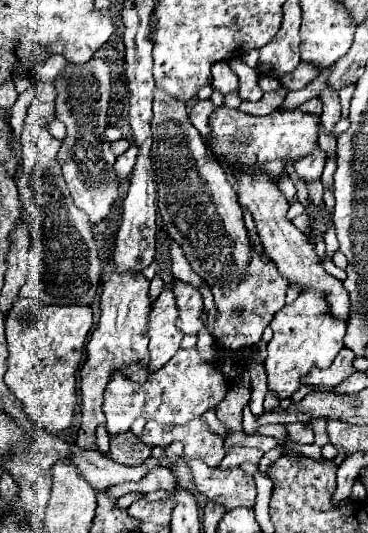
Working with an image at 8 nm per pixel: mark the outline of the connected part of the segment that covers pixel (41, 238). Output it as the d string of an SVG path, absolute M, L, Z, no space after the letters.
M52 55L38 69L38 77L42 85L24 121L24 131L20 137L24 159L22 159L22 169L18 173L20 177L16 175L16 185L18 185L20 201L24 205L24 213L26 217L30 215L32 243L40 247L40 253L42 253L40 301L56 303L56 305L89 305L98 295L98 285L100 285L100 269L102 269L102 261L98 255L100 249L94 241L88 213L84 215L84 211L74 205L70 191L64 183L64 177L60 173L56 153L62 143L54 139L46 129L46 123L54 119L54 85L52 83L62 67L64 67L64 57Z

